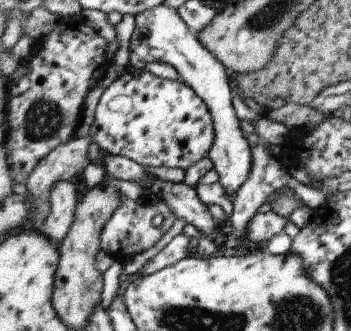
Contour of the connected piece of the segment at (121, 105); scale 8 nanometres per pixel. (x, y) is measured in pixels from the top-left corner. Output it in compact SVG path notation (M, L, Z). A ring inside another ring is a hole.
M132 69L103 94L90 133L92 142L105 153L122 155L143 167L168 167L186 171L199 160L208 158L216 140L216 125L208 105L183 80L162 79L145 69Z

